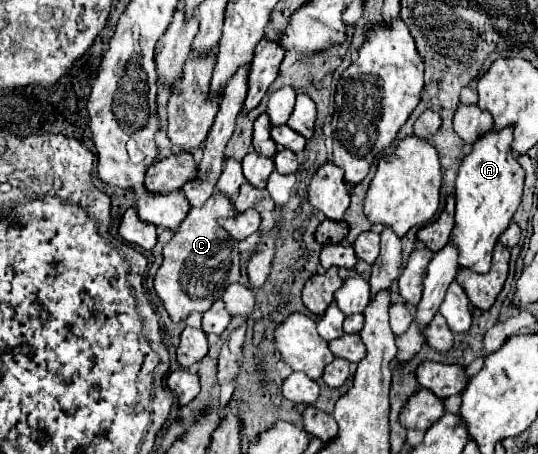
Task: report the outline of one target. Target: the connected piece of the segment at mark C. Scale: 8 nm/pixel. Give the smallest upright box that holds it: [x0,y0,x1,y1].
[154,193,240,323]

